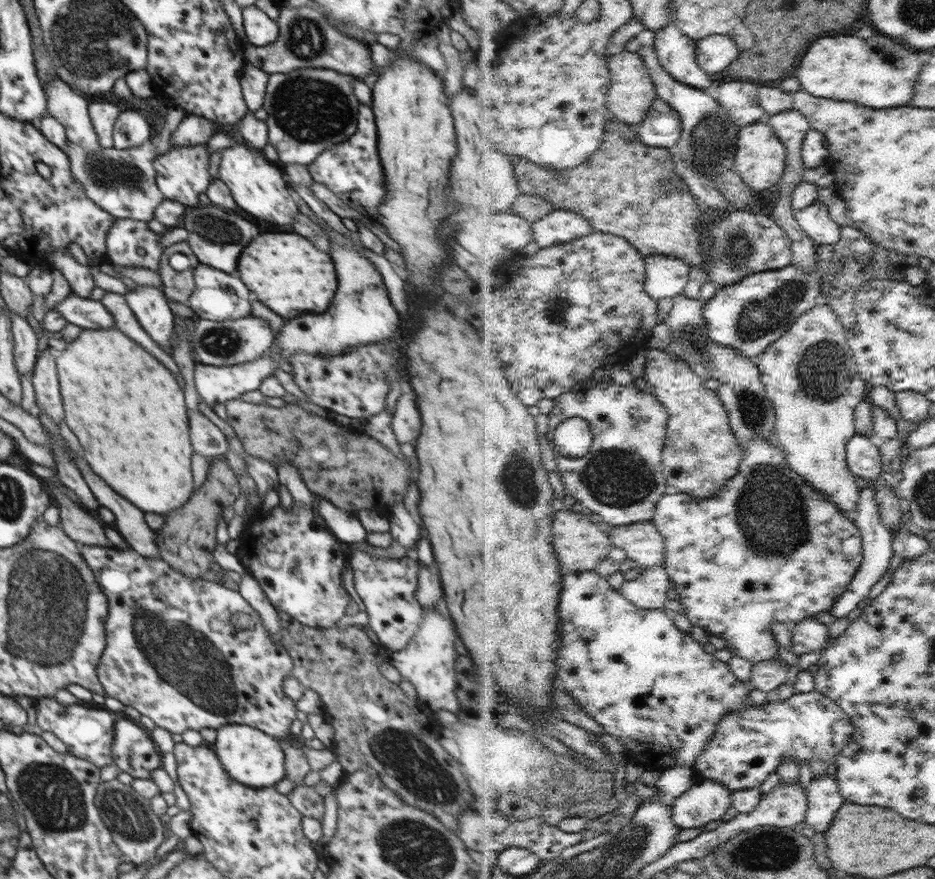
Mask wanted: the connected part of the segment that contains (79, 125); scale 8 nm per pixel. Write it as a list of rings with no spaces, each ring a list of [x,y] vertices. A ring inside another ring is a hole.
[[[53,78],[45,88],[47,113],[64,126],[67,141],[98,151],[102,149],[88,114],[89,101],[77,94],[61,79]]]

